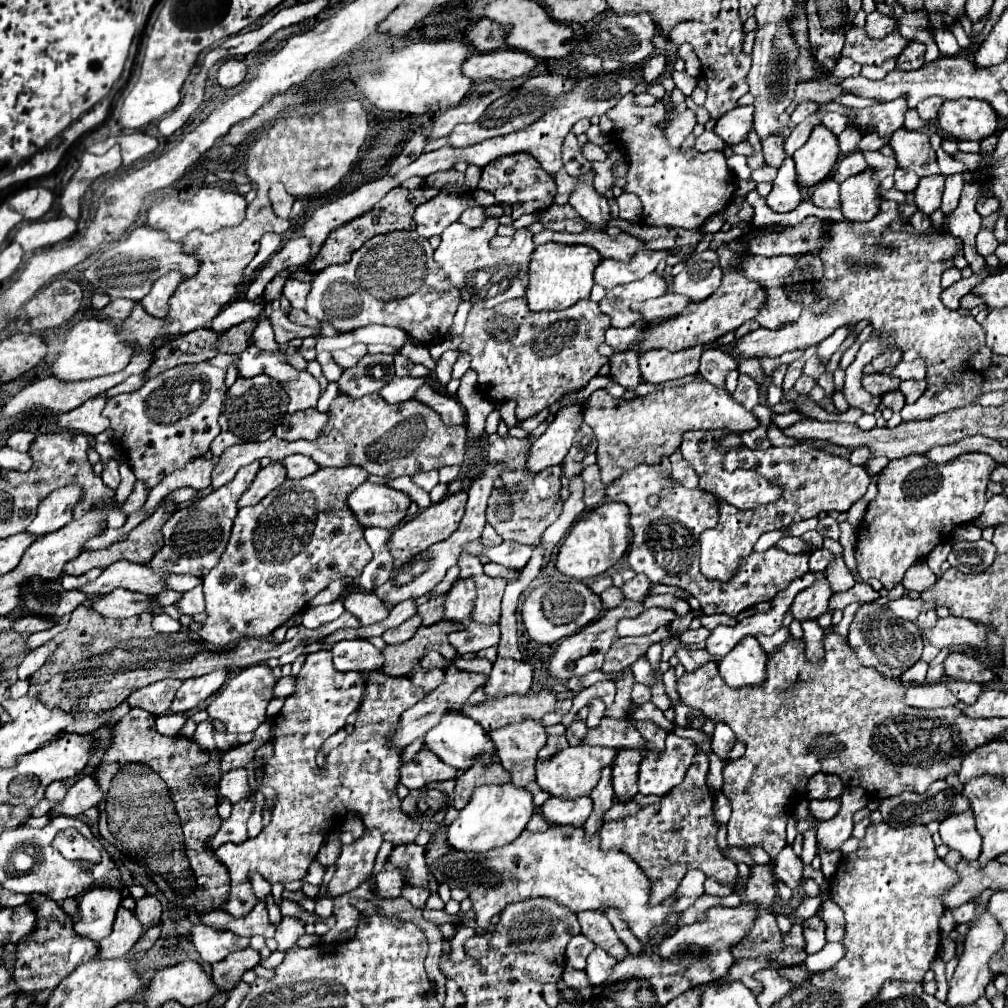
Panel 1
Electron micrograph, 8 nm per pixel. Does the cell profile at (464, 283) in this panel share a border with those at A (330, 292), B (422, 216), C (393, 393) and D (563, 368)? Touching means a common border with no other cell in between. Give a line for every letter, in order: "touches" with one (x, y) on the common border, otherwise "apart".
A: touches (446, 275)
B: touches (447, 226)
C: apart
D: touches (499, 304)

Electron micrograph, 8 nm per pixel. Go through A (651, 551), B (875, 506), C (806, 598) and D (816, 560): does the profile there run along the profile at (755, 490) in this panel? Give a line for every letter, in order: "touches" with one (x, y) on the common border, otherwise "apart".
A: touches (709, 491)
B: apart
C: apart
D: apart

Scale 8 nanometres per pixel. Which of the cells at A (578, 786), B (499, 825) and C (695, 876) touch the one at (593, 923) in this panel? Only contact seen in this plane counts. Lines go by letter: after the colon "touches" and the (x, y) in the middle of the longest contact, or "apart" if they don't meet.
A: apart
B: apart
C: apart

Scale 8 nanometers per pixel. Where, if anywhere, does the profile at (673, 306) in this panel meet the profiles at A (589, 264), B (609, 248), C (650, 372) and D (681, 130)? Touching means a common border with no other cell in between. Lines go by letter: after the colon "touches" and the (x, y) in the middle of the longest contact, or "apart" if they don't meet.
A: apart
B: apart
C: apart
D: apart

